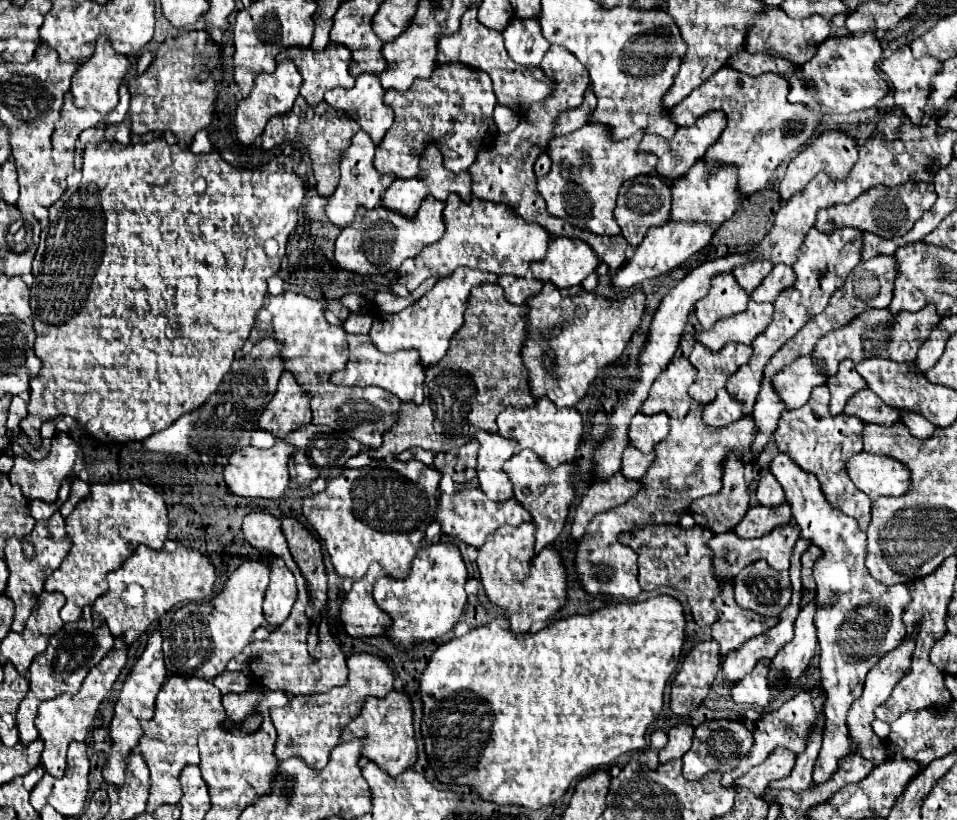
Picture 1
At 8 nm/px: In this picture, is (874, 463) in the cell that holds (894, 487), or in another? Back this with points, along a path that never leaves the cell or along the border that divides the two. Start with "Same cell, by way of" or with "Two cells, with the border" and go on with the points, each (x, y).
Same cell, by way of (887, 475)

